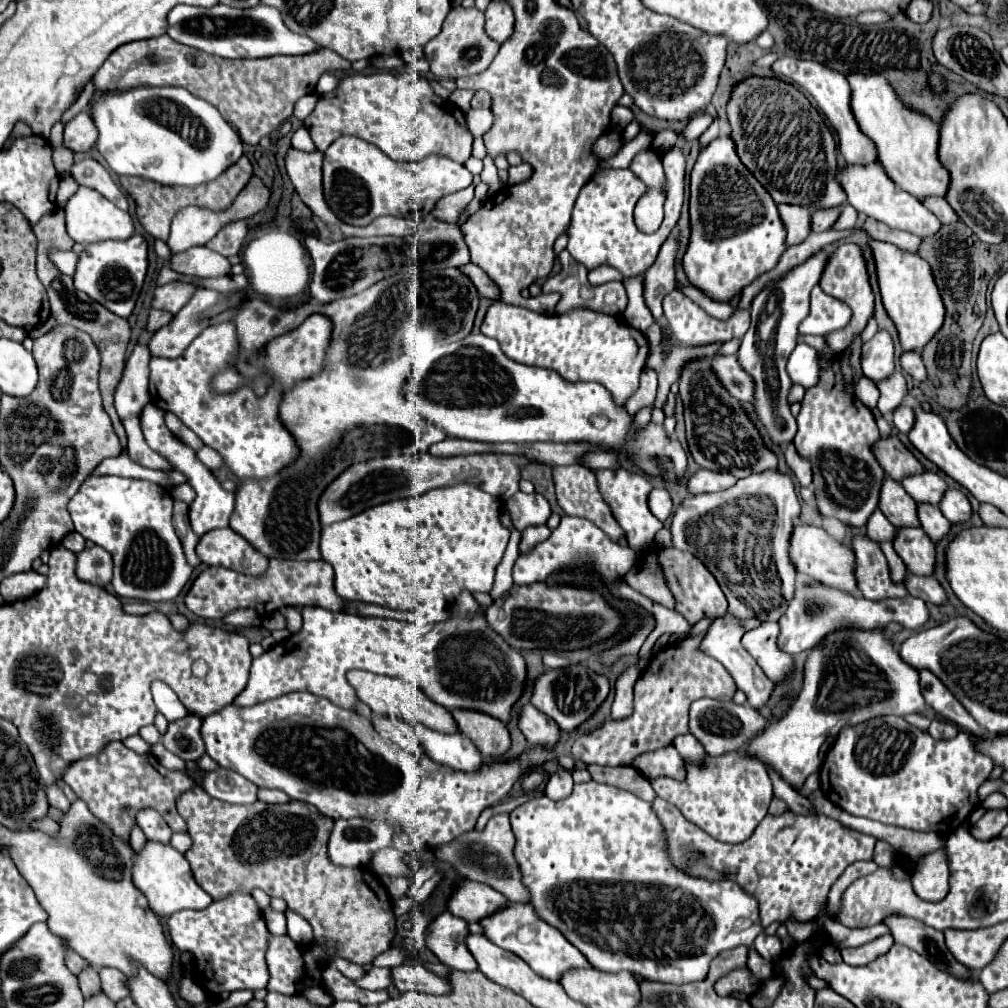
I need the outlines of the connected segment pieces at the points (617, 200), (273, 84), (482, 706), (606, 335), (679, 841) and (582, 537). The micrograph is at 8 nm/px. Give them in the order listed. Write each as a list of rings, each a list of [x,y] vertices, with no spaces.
[[[678,147],[666,151],[662,155],[664,169],[666,169],[666,183],[664,183],[664,221],[660,229],[652,235],[646,235],[638,231],[634,223],[634,207],[636,201],[640,199],[642,193],[646,193],[646,187],[640,179],[634,177],[630,169],[606,169],[600,171],[590,183],[586,183],[576,199],[574,211],[572,211],[572,221],[568,227],[568,251],[570,255],[584,263],[588,269],[594,269],[598,265],[612,265],[616,267],[622,275],[642,275],[654,261],[656,255],[662,247],[662,243],[668,239],[670,231],[674,229],[678,217],[680,217],[680,207],[682,207],[682,197],[684,197],[684,155]]]
[[[160,35],[156,39],[134,41],[112,51],[98,69],[94,81],[98,93],[114,91],[116,87],[130,89],[140,85],[184,87],[192,95],[212,103],[224,115],[224,119],[238,129],[244,143],[258,145],[264,135],[276,131],[292,115],[294,103],[300,97],[314,93],[322,73],[348,71],[350,65],[350,61],[342,59],[330,49],[300,57],[276,55],[266,59],[220,59],[200,49],[176,43],[168,35]]]
[[[460,591],[458,607],[452,611],[454,617],[444,623],[432,625],[426,633],[420,633],[420,627],[408,621],[394,621],[394,619],[380,619],[380,617],[358,617],[350,613],[332,613],[320,607],[304,607],[302,609],[302,629],[296,635],[290,635],[288,641],[278,643],[276,647],[268,649],[260,657],[254,659],[250,669],[250,681],[242,695],[234,701],[236,705],[248,707],[268,699],[276,699],[290,691],[310,691],[314,695],[330,699],[334,705],[344,709],[354,709],[358,697],[352,691],[350,683],[346,683],[346,673],[350,669],[364,669],[370,673],[398,677],[402,681],[412,683],[420,691],[424,691],[434,703],[446,709],[474,709],[488,713],[500,721],[510,719],[512,705],[518,701],[524,689],[526,679],[526,665],[520,653],[508,647],[500,635],[496,635],[488,625],[486,619],[478,613],[480,605],[468,591]]]
[[[494,301],[488,307],[480,331],[494,337],[504,355],[516,363],[548,367],[564,379],[602,383],[612,393],[616,405],[626,405],[636,393],[648,357],[648,339],[638,329],[630,327],[624,319],[618,321],[616,315],[586,307],[570,309],[562,315],[544,315],[526,307]]]
[[[660,797],[654,799],[652,807],[664,823],[668,851],[674,865],[696,877],[736,881],[758,899],[762,927],[768,927],[774,921],[786,923],[788,919],[794,919],[806,923],[816,919],[826,905],[826,897],[834,881],[850,863],[872,859],[876,843],[872,835],[848,829],[830,817],[818,813],[796,815],[786,811],[780,817],[764,817],[752,837],[730,845],[716,841],[700,827],[686,821],[678,807]]]
[[[564,515],[560,519],[560,525],[552,531],[552,535],[546,541],[536,545],[532,553],[518,557],[512,577],[514,577],[514,583],[526,585],[534,581],[544,581],[548,575],[552,575],[558,569],[584,569],[584,571],[594,569],[602,577],[604,587],[606,587],[610,579],[626,575],[631,570],[634,561],[635,553],[629,545],[618,545],[610,541],[608,535],[604,535],[604,531],[600,531],[588,519]]]

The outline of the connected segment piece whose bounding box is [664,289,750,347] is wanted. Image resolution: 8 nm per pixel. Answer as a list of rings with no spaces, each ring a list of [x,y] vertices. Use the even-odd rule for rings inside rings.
[[[674,289],[666,299],[664,299],[664,317],[672,327],[674,339],[680,345],[690,345],[690,347],[700,347],[700,345],[710,345],[710,343],[726,343],[730,339],[740,339],[748,331],[750,323],[750,311],[748,309],[734,309],[734,315],[728,321],[718,321],[710,317],[700,305],[684,297],[678,289]]]

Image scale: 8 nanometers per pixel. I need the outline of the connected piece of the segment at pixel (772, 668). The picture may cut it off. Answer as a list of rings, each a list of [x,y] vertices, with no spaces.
[[[762,621],[758,627],[750,629],[742,637],[744,649],[756,659],[770,681],[782,681],[792,671],[792,657],[780,653],[776,647],[778,623]]]

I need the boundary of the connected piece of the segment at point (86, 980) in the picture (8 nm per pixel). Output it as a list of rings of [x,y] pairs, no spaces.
[[[88,965],[84,967],[80,973],[78,973],[78,985],[82,989],[82,993],[88,997],[88,995],[94,995],[94,993],[100,993],[100,979],[98,979],[98,969]]]

